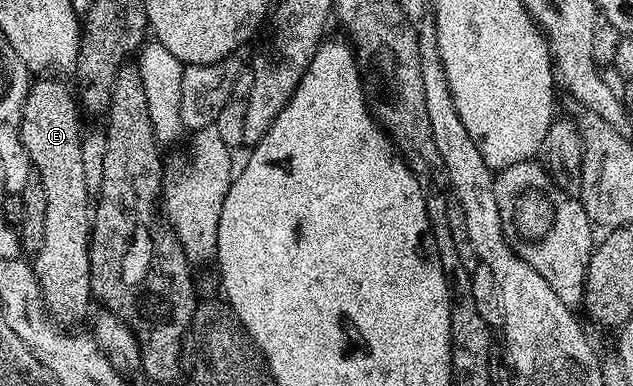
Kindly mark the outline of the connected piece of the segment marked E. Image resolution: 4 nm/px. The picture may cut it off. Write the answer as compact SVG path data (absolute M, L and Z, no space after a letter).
M42 77L39 81L31 82L30 92L26 94L26 100L22 106L22 120L20 121L20 141L24 145L24 149L30 158L31 168L36 169L36 174L40 177L40 181L44 185L44 194L48 197L48 210L44 212L44 245L40 245L40 249L33 256L32 266L34 268L35 277L38 279L40 293L42 294L42 303L45 307L45 313L50 316L57 324L63 328L74 329L79 326L78 323L90 311L90 303L92 304L92 296L90 293L90 233L92 230L92 199L90 203L90 195L92 189L88 185L88 181L84 177L84 153L82 152L82 145L84 142L84 130L82 131L82 123L78 120L78 111L80 112L80 103L76 98L75 92L70 91L54 77Z

